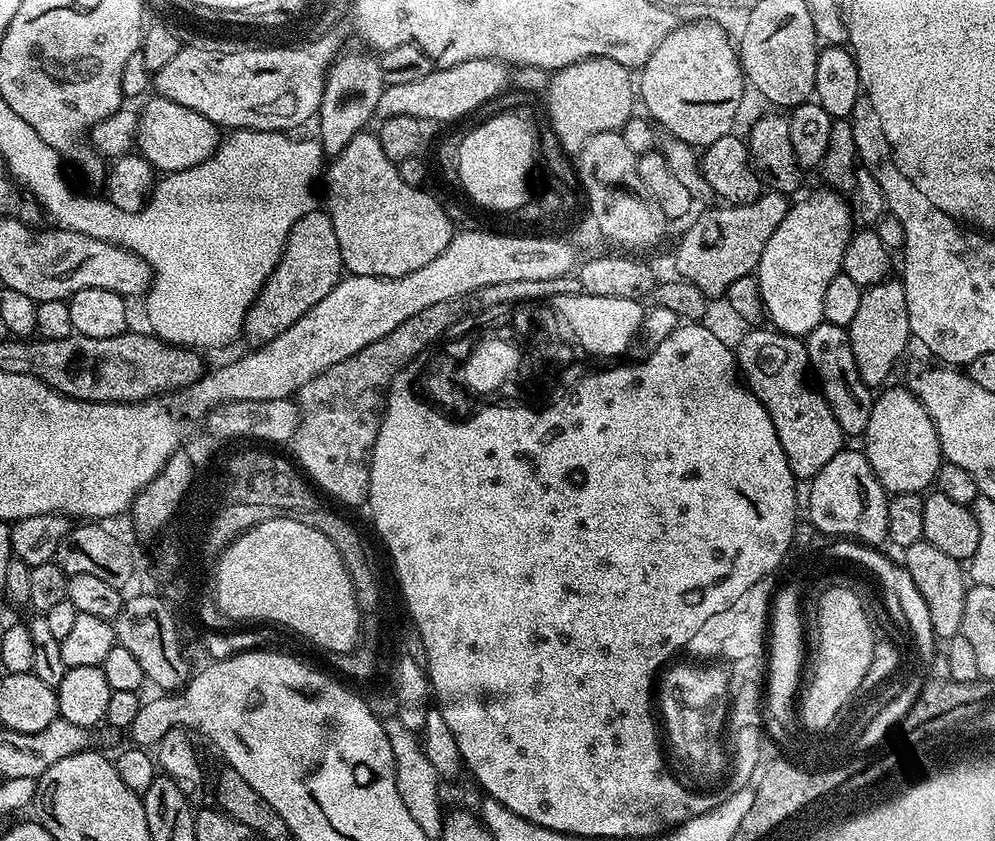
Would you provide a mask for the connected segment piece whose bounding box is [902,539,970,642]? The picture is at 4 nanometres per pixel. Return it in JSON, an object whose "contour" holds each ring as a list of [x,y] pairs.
{"contour":[[[925,539],[914,542],[914,546],[906,546],[902,550],[902,556],[904,556],[902,566],[914,578],[915,585],[926,598],[937,637],[944,642],[950,641],[952,637],[961,633],[962,616],[970,587],[966,579],[965,565]]]}

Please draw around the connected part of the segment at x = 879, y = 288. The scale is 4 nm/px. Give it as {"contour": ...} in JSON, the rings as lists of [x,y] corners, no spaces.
{"contour":[[[885,278],[863,289],[858,314],[854,314],[854,322],[850,322],[847,327],[850,350],[854,350],[858,374],[862,374],[862,382],[869,386],[885,383],[883,380],[892,372],[892,363],[903,354],[912,336],[903,283],[899,279],[892,279]]]}

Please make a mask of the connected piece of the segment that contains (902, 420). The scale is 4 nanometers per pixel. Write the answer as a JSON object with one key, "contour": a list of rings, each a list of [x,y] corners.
{"contour":[[[904,386],[887,388],[872,401],[870,422],[862,437],[862,451],[885,492],[923,493],[935,481],[936,472],[942,463],[936,427],[920,397]]]}

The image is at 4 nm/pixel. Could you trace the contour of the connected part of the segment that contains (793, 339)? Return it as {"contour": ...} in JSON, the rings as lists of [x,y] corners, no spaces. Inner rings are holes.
{"contour":[[[763,327],[746,333],[741,338],[740,345],[735,345],[738,371],[748,389],[758,398],[758,402],[762,402],[762,406],[766,406],[766,410],[770,414],[770,422],[774,422],[774,430],[778,434],[778,440],[782,442],[782,450],[786,454],[793,476],[797,481],[808,482],[819,474],[822,466],[826,466],[826,462],[830,462],[830,458],[834,458],[834,454],[841,452],[845,447],[846,437],[838,426],[826,398],[819,392],[810,375],[807,343],[799,336],[788,336],[771,327]]]}

